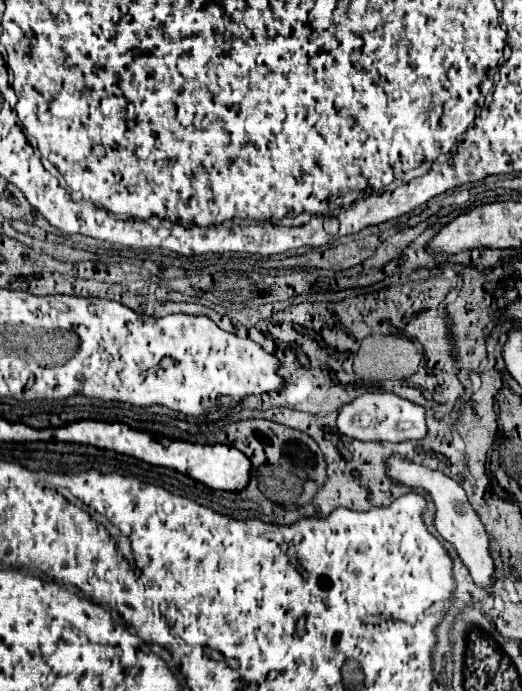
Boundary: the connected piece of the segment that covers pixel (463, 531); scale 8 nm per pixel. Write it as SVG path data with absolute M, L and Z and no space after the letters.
M402 455L388 457L386 465L388 465L386 477L390 481L406 485L406 487L412 487L412 489L424 489L430 495L430 499L434 501L434 507L436 507L436 513L434 513L436 531L456 549L458 557L462 559L462 563L470 571L470 575L472 575L476 585L480 585L480 587L492 585L494 583L494 577L492 577L494 561L492 561L492 557L488 553L488 535L486 535L484 525L480 523L478 515L474 513L472 505L468 503L468 497L466 497L464 489L454 479L444 475L442 471L432 471L432 469L428 469L424 465L418 465L414 461L404 459Z

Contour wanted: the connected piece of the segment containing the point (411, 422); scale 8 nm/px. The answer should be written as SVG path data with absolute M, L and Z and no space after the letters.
M364 393L340 409L338 431L360 441L402 443L410 439L422 439L426 437L424 407L414 405L394 393Z

